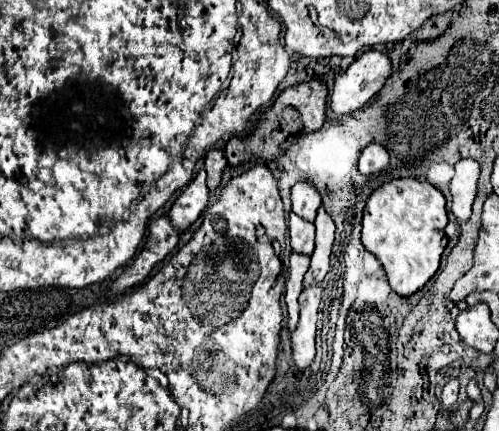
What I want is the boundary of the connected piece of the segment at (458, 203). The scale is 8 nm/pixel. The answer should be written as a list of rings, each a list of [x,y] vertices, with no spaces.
[[[473,158],[459,160],[455,164],[455,176],[451,180],[451,196],[453,196],[453,214],[457,220],[469,220],[471,204],[477,194],[479,182],[479,162]]]

